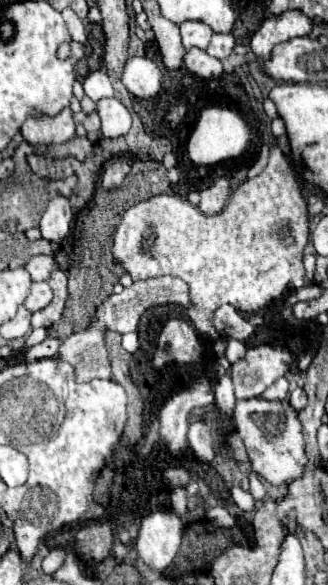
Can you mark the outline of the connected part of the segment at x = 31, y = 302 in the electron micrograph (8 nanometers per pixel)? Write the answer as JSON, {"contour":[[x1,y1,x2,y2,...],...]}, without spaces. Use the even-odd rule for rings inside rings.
{"contour":[[40,281,40,283,32,283,32,291,30,291,28,299,24,301,24,307,30,313,36,313,36,311,44,309,50,301,52,301,52,289,46,281]]}

